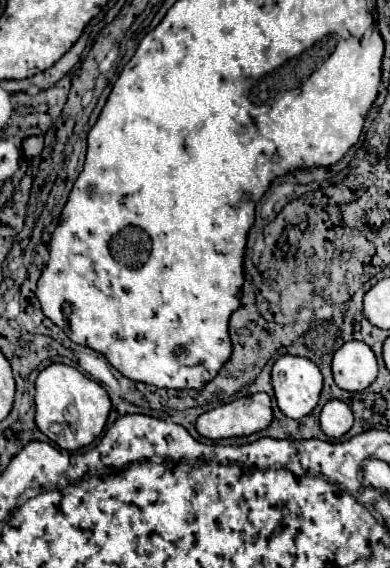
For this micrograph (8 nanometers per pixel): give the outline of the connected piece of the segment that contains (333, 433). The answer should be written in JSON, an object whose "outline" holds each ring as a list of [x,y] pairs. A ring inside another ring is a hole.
{"outline":[[[340,399],[328,401],[320,411],[320,427],[328,437],[342,437],[352,427],[350,407]]]}

